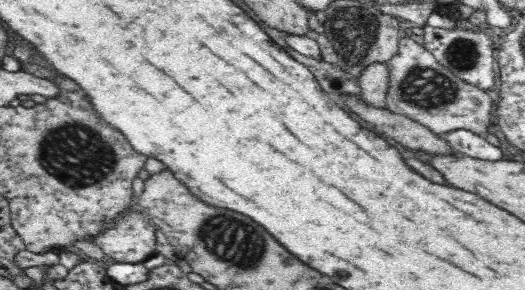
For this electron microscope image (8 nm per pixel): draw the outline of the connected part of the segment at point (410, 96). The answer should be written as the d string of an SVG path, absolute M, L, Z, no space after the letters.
M400 38L398 52L386 60L390 68L388 76L388 88L384 106L386 110L412 118L438 136L444 136L450 130L472 130L476 134L488 134L490 126L490 108L492 98L486 92L480 92L478 88L466 84L464 80L456 78L452 72L448 72L424 46L416 44L414 40Z

